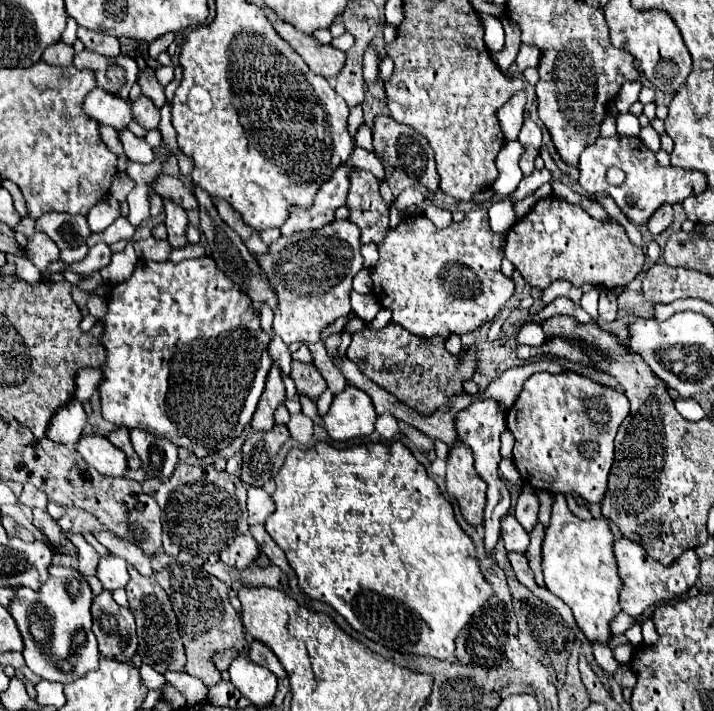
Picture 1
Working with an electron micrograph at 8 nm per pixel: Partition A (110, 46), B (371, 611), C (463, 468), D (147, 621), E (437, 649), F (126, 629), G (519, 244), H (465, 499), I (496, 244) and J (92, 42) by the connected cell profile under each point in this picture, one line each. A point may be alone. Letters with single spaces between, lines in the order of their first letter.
A J
B E
C H
D
F
G
I

